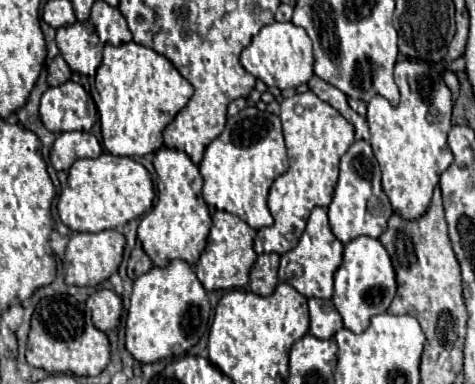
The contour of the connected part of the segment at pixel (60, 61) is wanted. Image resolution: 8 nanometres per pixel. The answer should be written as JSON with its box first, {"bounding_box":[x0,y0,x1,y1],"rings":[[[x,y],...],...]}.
{"bounding_box":[48,56,72,86],"rings":[[[56,56],[50,62],[50,66],[48,66],[48,84],[50,86],[60,86],[60,84],[68,82],[70,76],[72,76],[72,72],[70,72],[68,64],[64,62],[64,58],[62,56]]]}

